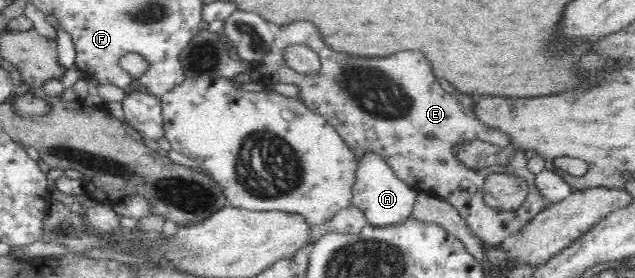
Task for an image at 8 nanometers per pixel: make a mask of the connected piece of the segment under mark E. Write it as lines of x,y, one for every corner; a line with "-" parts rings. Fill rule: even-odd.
300,21
276,29
269,54
255,66
270,87
277,83
298,85
302,102
310,111
323,115
331,123
356,157
366,150
376,150
398,178
416,190
449,201
478,240
488,247
512,241
532,218
550,206
537,192
535,174
527,168
528,157
524,150
517,149
508,165
492,165
482,171
466,169
454,157
453,145
463,141
480,140
510,147
513,145
512,138
480,120
472,108
475,96
463,92
456,96
444,91
439,78
432,73
430,61
420,51
398,51
384,59
340,55
323,43
312,23
-
292,45
307,45
319,55
319,76
310,78
286,64
286,49
-
496,173
517,175
527,181
529,192
518,209
500,212
486,204
484,185
488,177

